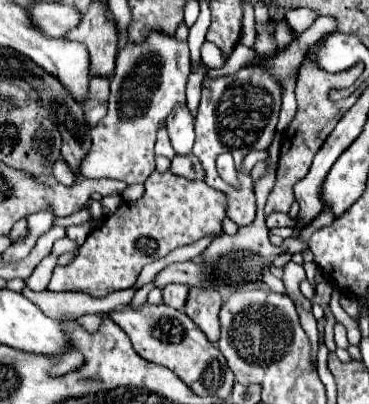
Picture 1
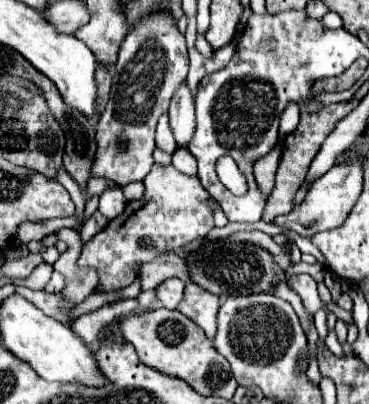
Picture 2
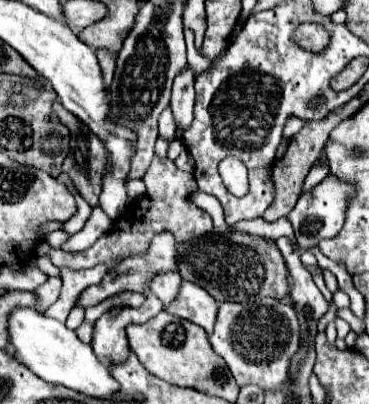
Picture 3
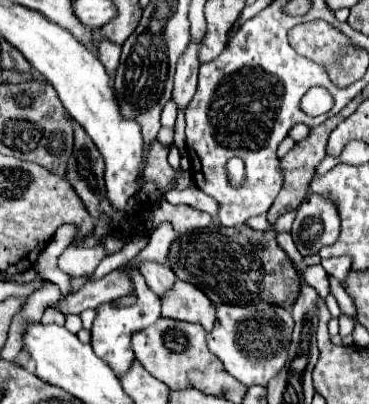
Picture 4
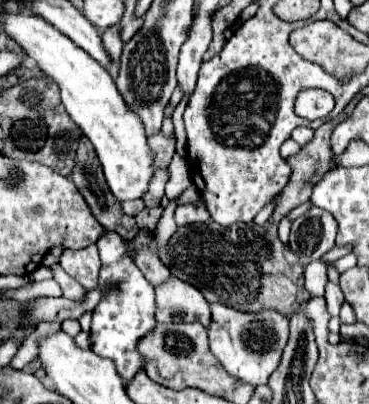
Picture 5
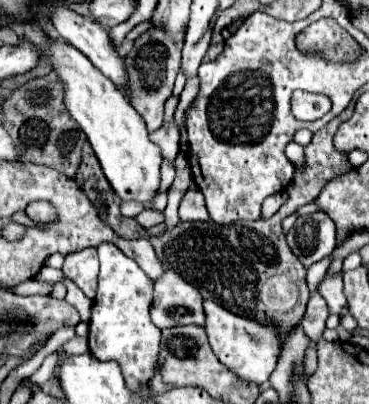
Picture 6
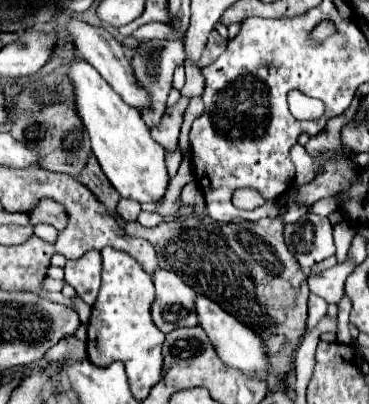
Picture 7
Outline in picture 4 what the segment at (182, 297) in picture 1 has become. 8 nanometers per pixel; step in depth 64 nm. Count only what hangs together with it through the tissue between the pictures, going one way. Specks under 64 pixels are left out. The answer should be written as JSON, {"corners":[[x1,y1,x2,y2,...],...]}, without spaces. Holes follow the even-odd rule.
{"corners":[[142,262,140,264,140,272,146,278,146,284,158,294,164,296,166,290,172,288,172,284,176,282,176,274,164,266,164,264,156,264,156,262]]}

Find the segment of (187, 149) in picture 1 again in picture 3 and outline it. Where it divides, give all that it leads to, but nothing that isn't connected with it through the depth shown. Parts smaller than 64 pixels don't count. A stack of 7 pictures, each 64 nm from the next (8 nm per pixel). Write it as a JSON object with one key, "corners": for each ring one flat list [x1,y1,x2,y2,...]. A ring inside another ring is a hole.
{"corners":[[186,64,184,72,180,72,180,76,176,76,174,80,172,100,170,100,176,124,182,130,186,130,192,122,192,104,194,104,194,70]]}

